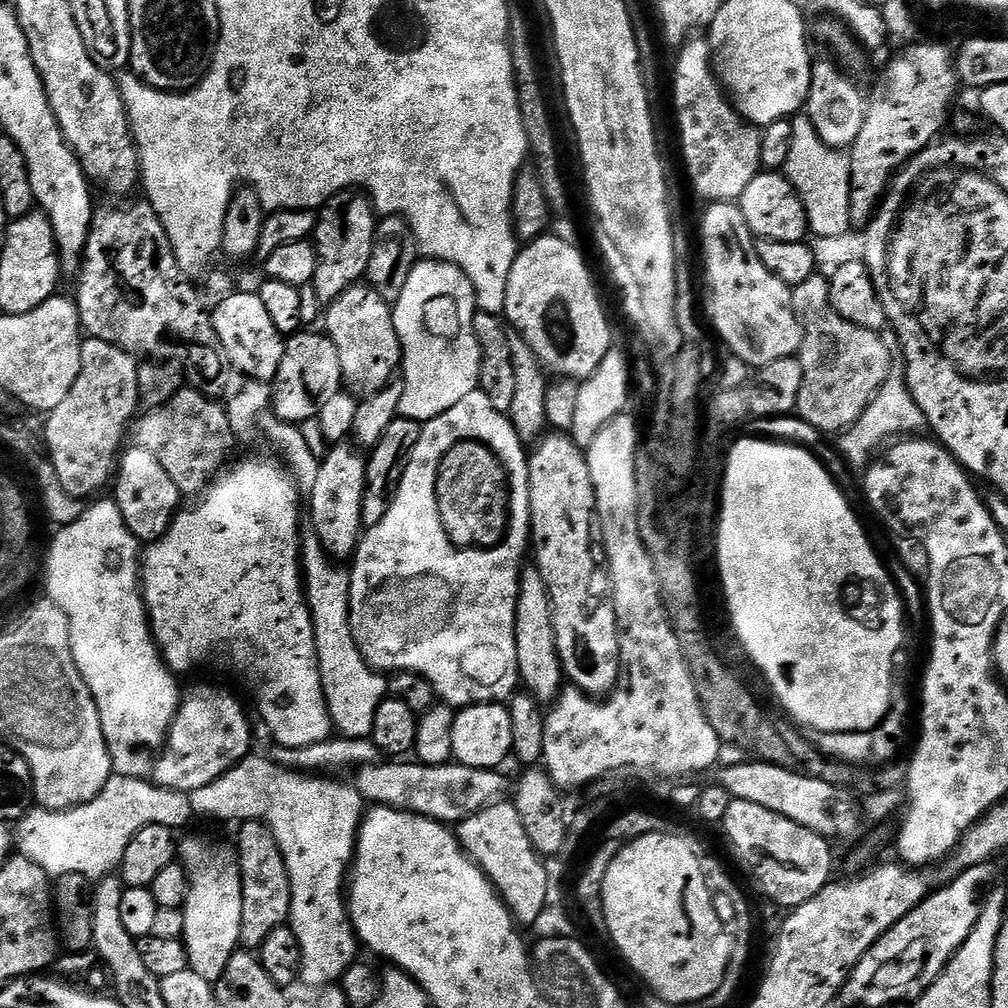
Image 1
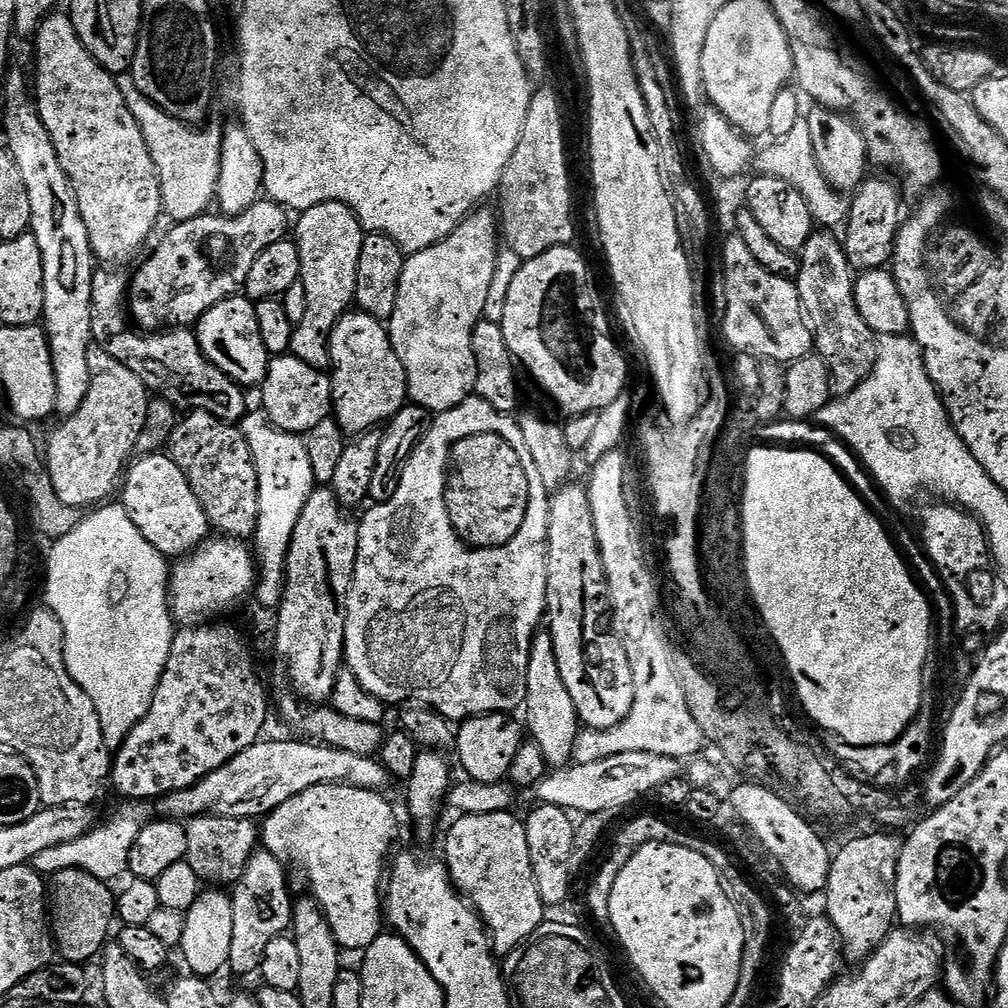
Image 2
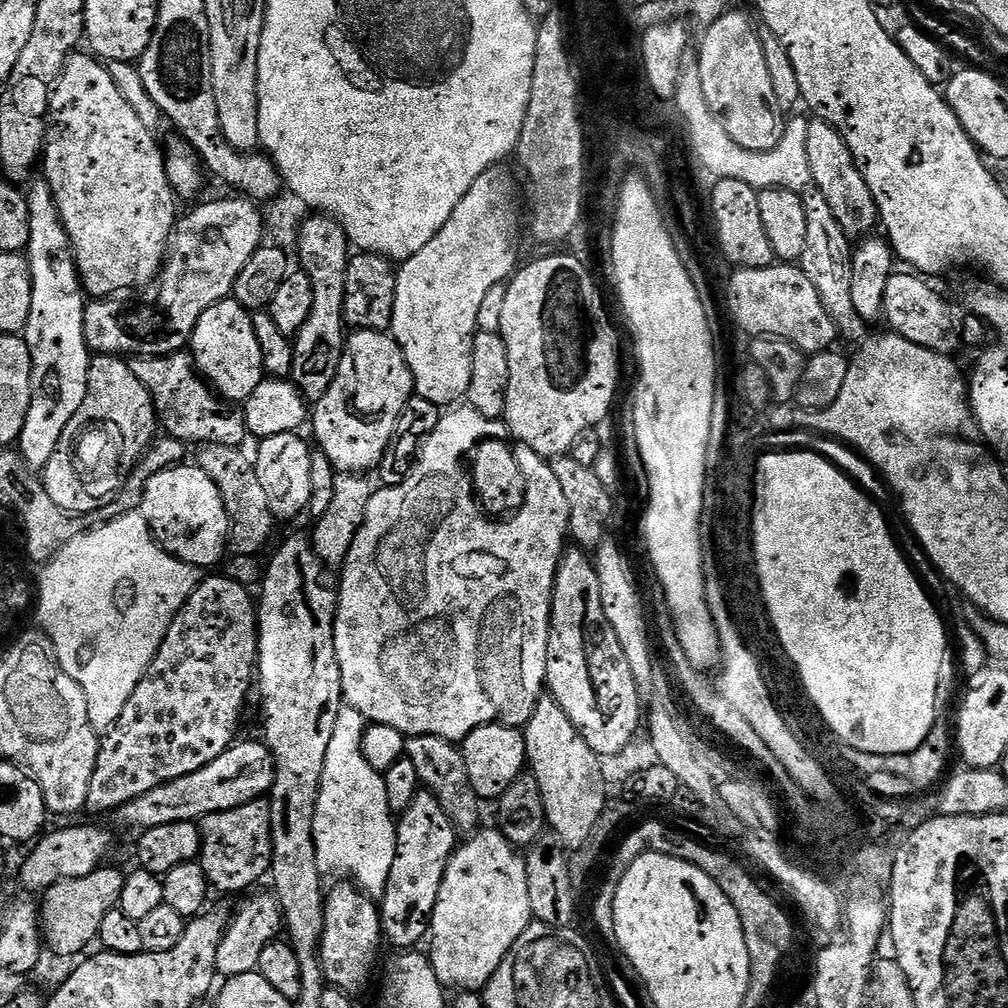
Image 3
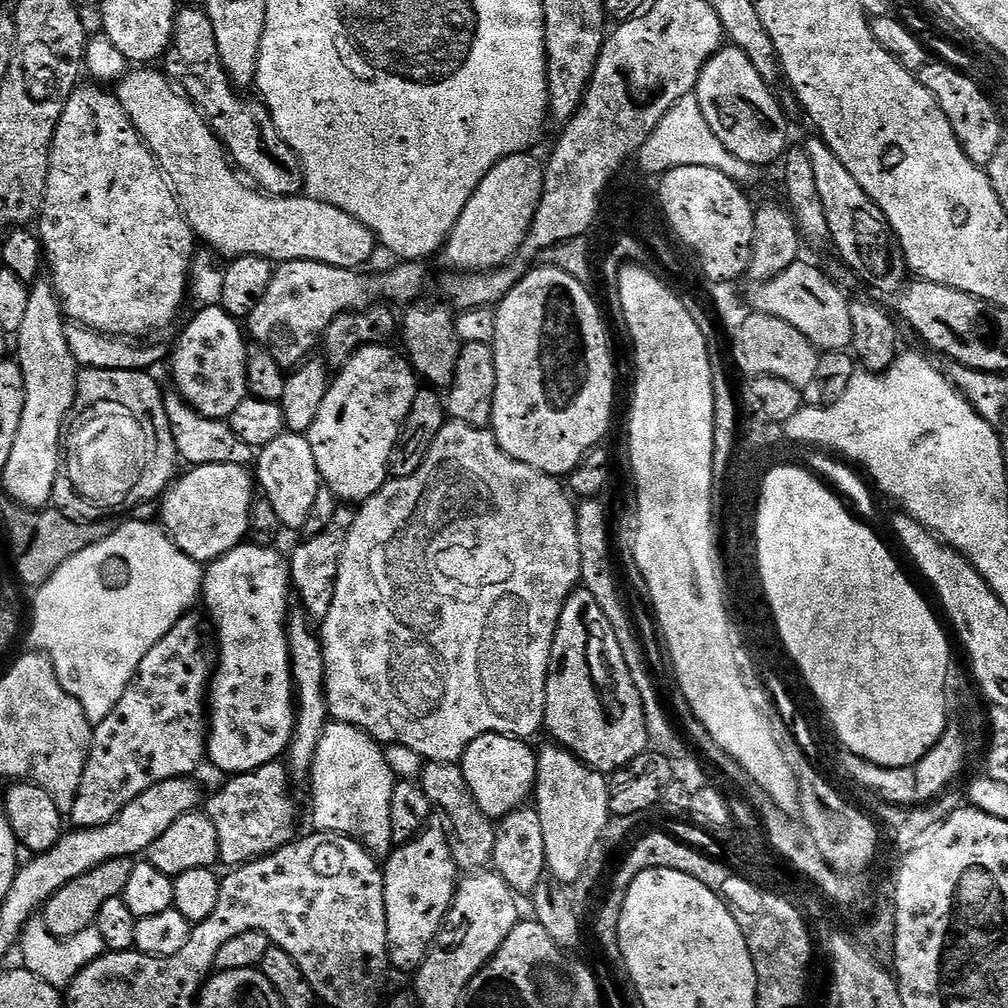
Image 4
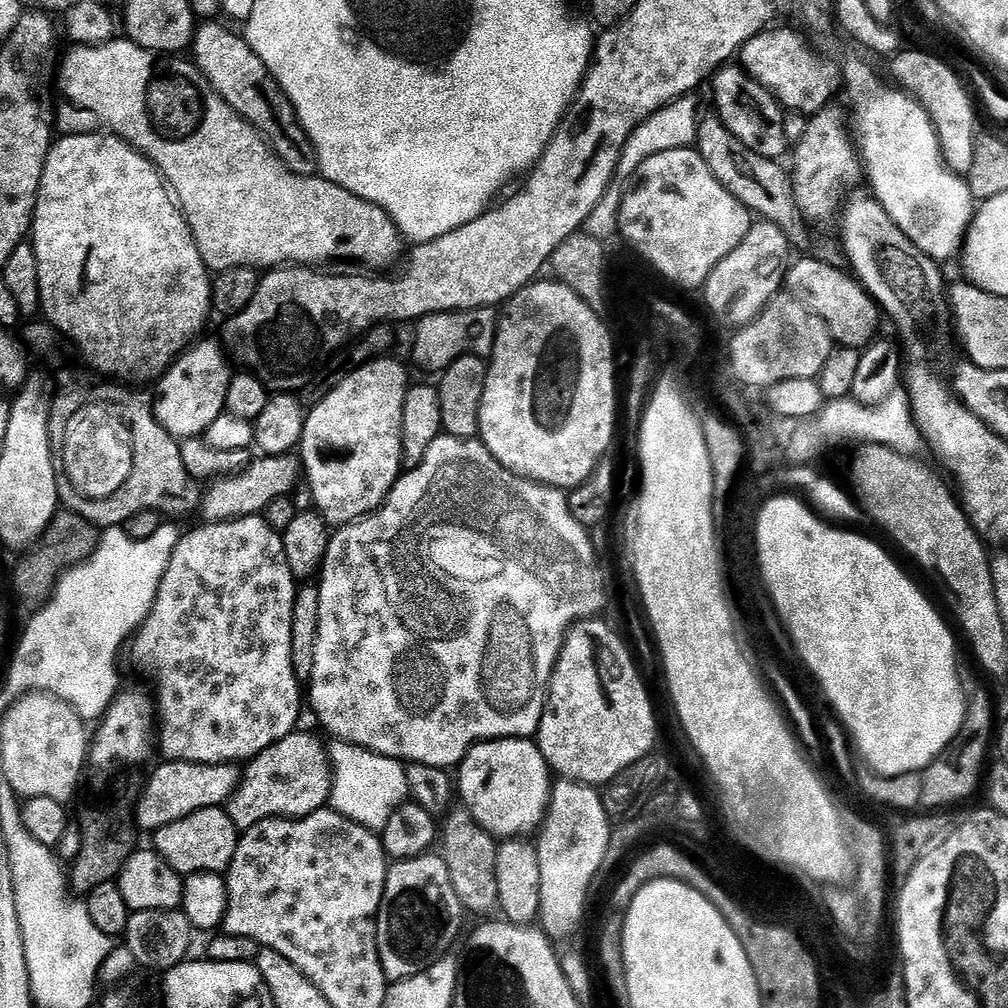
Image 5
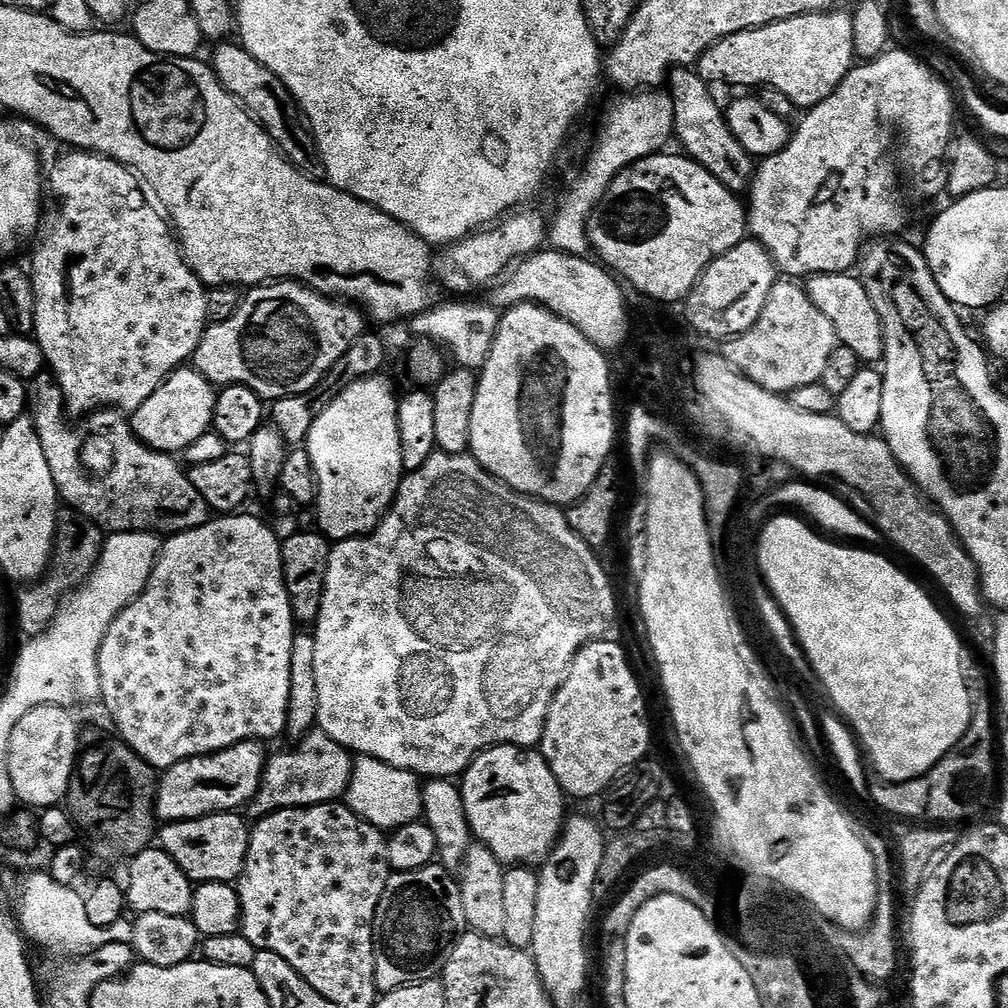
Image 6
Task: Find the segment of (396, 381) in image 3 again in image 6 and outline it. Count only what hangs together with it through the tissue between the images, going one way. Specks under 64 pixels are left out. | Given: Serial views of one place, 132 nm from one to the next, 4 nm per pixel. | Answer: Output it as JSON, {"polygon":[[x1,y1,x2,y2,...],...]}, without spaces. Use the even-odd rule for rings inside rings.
{"polygon":[[367,376,346,386,310,426,306,447,316,472,314,511,319,531,329,541,354,540,376,531,406,475,398,438,398,391,386,377]]}

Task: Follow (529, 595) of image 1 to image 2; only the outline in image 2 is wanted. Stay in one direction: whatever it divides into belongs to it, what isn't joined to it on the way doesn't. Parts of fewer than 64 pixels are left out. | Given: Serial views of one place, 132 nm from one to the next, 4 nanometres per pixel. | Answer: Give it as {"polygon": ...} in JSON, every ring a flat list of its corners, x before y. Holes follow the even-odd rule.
{"polygon":[[547,630,537,631,532,639,530,666,526,666,526,698,522,716,526,721,527,735,542,746,542,754,546,754,548,765,553,769,565,767,572,760,572,751,576,748,576,738,582,731,582,725,580,716,574,710,574,698,570,698,566,682,562,682,552,634]]}

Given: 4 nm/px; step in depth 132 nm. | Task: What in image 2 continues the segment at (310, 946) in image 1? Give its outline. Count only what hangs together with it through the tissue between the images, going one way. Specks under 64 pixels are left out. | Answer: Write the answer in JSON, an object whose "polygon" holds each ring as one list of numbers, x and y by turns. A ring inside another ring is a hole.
{"polygon":[[319,784,269,812,266,817,268,825,262,828,267,852,289,865,297,864,308,875,308,884,312,887,310,895,320,904,334,938,344,950,368,948,374,938,382,935,383,928,380,927,386,924,382,911,382,881,394,852,392,843,396,840,396,812,388,805,386,797,365,788,352,788,349,784]]}

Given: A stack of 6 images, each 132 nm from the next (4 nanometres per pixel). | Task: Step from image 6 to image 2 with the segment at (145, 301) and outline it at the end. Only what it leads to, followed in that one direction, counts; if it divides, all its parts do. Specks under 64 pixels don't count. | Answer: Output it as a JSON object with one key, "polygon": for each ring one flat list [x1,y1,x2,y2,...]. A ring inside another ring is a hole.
{"polygon":[[53,14,47,16,41,22,39,28,34,33,34,41,36,40,36,84,34,80,34,103,36,111,39,112,42,122,46,126,46,130,50,134,50,138,54,142,54,150,58,150,58,162,62,162,62,170,66,170,68,180,72,183,72,189,76,195,78,208,82,214,82,222,86,222,86,230,90,234,90,246,92,247,92,255,97,261,100,260,101,265,116,266,119,260,124,260,127,256,132,256,148,239,152,236,152,231,156,228,160,216,164,212,164,203,162,202,162,186,158,178,158,170,154,158,150,154,150,146,146,146,146,138,142,134,142,130,138,126,138,122,134,118,134,114,130,110,130,106,126,102,126,98,122,94,117,77,96,61,94,57,88,53,86,46,78,38,78,34,72,25,71,15]]}

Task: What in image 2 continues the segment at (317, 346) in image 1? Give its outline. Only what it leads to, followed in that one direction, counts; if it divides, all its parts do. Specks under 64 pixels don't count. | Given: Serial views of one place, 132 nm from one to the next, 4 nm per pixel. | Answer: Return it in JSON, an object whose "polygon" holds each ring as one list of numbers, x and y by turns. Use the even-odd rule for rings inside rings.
{"polygon":[[285,354,273,356,268,362,268,373,262,385,264,391,263,415,280,432,305,434,334,412,332,378,327,371,302,362,302,358]]}

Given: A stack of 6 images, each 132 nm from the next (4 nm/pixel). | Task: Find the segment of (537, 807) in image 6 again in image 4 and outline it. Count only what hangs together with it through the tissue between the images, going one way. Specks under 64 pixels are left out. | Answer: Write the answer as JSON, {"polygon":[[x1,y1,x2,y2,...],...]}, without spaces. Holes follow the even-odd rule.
{"polygon":[[491,732,470,742,464,751,459,766,466,774,466,786,470,786,474,802,482,806,487,816,499,818,529,803,536,786,536,752,528,744,531,743,514,736]]}

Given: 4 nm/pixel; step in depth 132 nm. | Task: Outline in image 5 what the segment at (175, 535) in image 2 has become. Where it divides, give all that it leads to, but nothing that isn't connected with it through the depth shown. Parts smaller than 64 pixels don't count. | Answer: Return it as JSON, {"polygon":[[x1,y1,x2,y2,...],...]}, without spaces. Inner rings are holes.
{"polygon":[[295,455,266,456,253,459,243,472,235,476,221,476,207,485,202,496,204,520,209,524,222,524,227,520,241,520,247,516,267,513,270,502,289,495,302,474,302,464]]}

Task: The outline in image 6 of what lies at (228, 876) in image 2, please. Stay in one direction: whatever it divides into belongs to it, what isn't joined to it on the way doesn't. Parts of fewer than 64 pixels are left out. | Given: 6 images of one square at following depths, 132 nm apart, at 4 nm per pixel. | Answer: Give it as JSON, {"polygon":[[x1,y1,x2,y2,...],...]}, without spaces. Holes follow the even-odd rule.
{"polygon":[[313,730,299,741,289,752,276,752,267,757,262,782,258,786,252,803,247,805,246,816,249,821,255,822,263,816,274,814,280,808,309,808,319,804,335,804,347,793,352,781,352,765,354,756,349,749,334,742,327,734]]}

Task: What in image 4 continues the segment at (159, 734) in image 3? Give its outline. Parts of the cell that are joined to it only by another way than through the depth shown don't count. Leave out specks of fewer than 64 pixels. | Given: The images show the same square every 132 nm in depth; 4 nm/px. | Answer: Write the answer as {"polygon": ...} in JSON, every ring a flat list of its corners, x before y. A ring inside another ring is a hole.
{"polygon":[[195,614,183,616,172,627,170,634,162,638,142,658,132,681,126,686,126,694,118,698,118,706,106,714,101,724,92,730,92,745,88,748,86,766,74,806,70,813,70,824,77,828,101,828,106,826,138,794,146,794,150,786,158,782,173,780,179,776,188,778,192,771,206,760,206,701,210,687,210,656,204,653,204,632]]}

